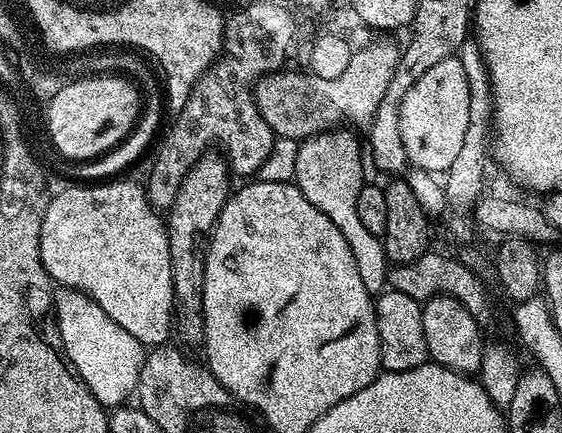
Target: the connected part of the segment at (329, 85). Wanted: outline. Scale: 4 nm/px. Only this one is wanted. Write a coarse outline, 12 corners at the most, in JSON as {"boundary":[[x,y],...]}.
{"boundary":[[400,46],[355,49],[344,76],[298,70],[253,83],[279,138],[335,124],[366,128],[397,71]]}

